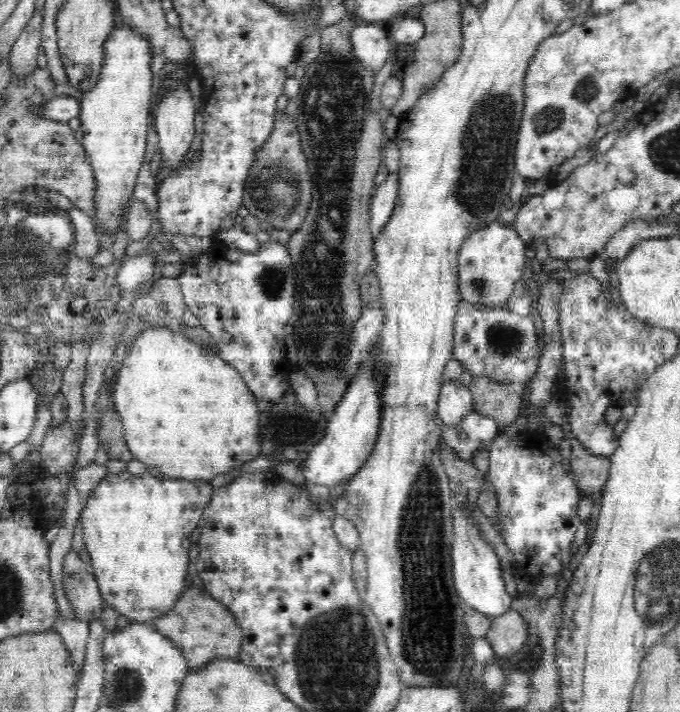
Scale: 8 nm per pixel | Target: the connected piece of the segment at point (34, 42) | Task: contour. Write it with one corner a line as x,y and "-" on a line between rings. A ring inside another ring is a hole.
43,11
32,14
30,22
24,32
18,36
18,40
13,45
9,61
11,64
11,78
16,76
28,76
36,68
36,59
41,47
40,27
43,19

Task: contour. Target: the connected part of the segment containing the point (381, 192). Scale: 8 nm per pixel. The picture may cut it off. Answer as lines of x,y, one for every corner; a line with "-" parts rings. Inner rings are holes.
397,174
386,176
384,182
375,188
369,208
369,224
374,235
384,230
385,224
388,224
398,200
398,189
399,176

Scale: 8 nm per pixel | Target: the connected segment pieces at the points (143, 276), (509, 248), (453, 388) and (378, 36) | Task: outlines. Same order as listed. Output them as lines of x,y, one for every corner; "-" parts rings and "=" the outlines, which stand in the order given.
154,252
128,258
117,273
117,285
122,292
135,292
140,285
150,281
156,269
156,255
=
492,221
486,228
472,232
459,250
458,275
461,301
480,307
507,307
514,286
524,274
526,244
512,224
=
460,382
444,383
439,394
439,419
446,427
456,425
473,410
473,398
469,388
=
358,22
350,42
354,55
366,69
377,72
388,62
392,42
385,24

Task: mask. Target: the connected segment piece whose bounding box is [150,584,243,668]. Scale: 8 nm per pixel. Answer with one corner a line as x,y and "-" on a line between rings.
189,584
183,589
175,606
172,612
165,612
150,624
164,636
170,636
176,648
182,650
186,656
190,668
202,668
216,658
238,660
243,643
243,629
219,600
209,596
204,589
197,589

